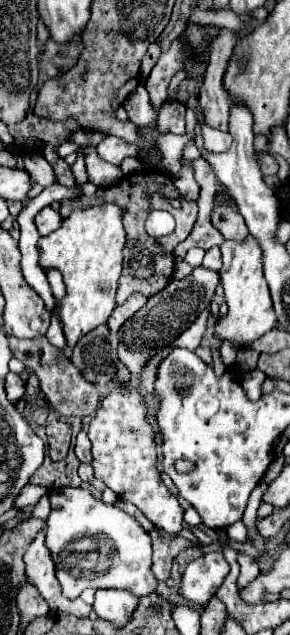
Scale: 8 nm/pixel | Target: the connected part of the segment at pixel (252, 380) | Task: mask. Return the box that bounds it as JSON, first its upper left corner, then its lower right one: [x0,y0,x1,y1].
[245,368,267,400]

